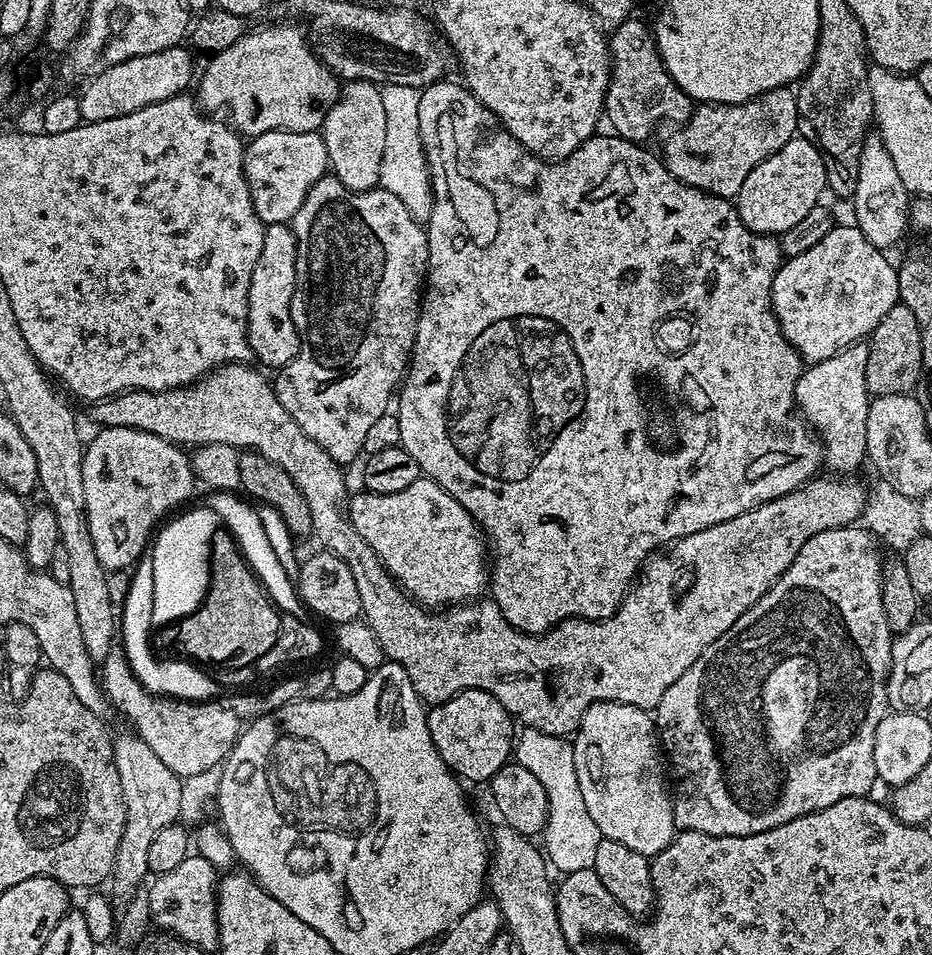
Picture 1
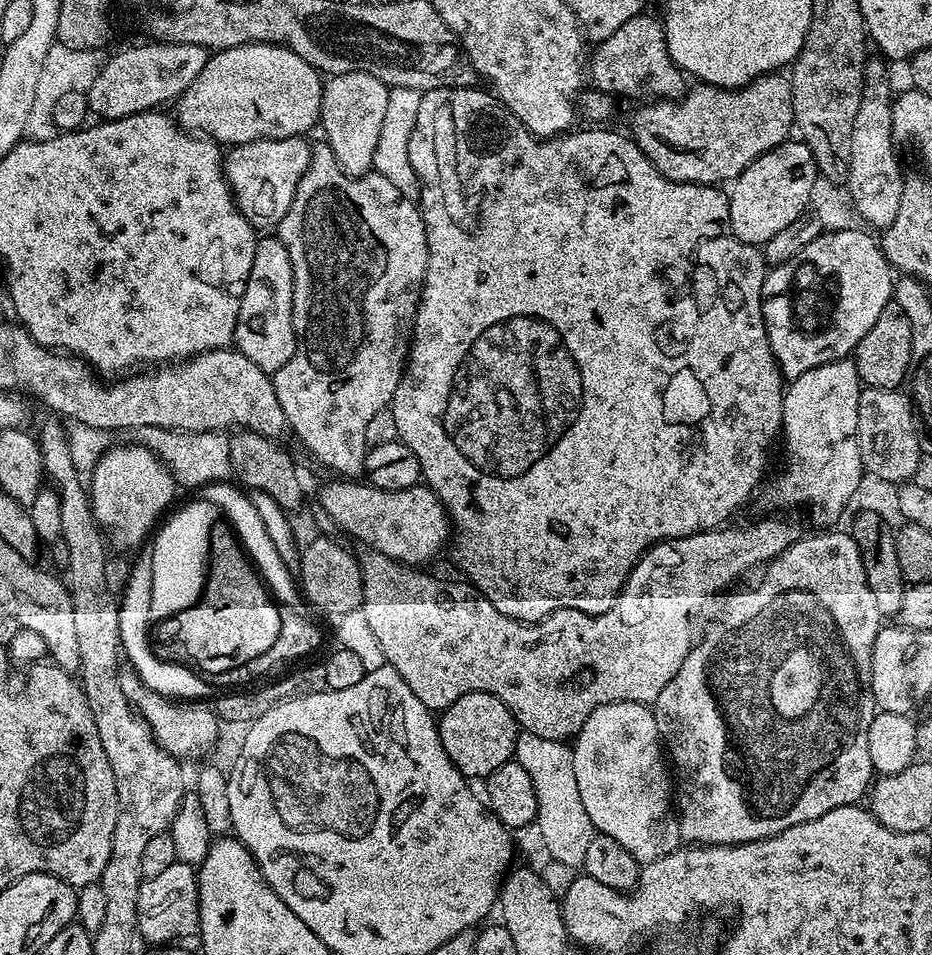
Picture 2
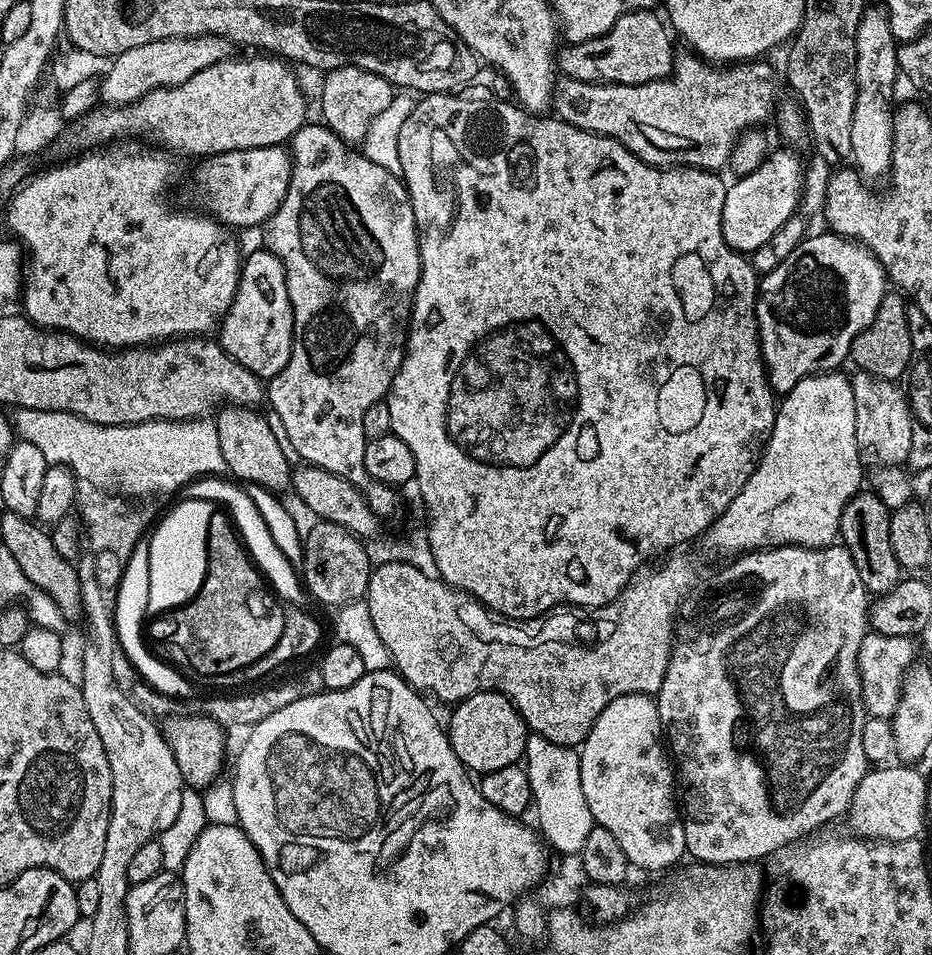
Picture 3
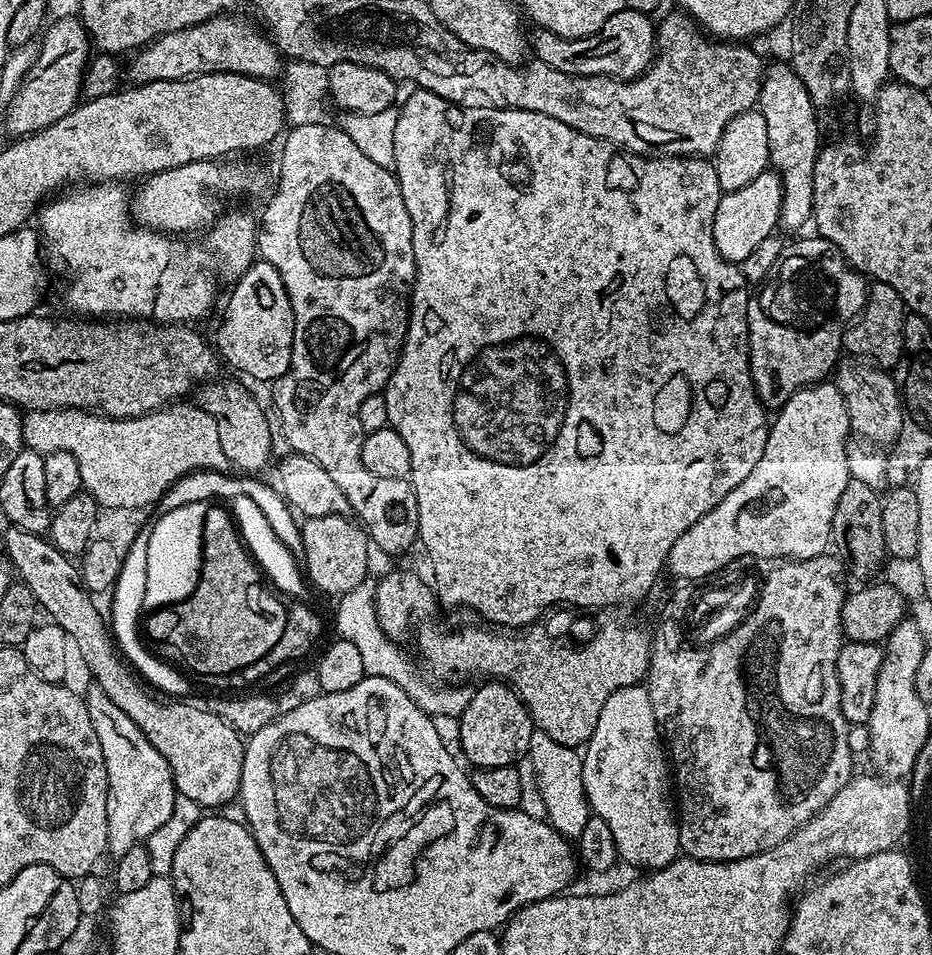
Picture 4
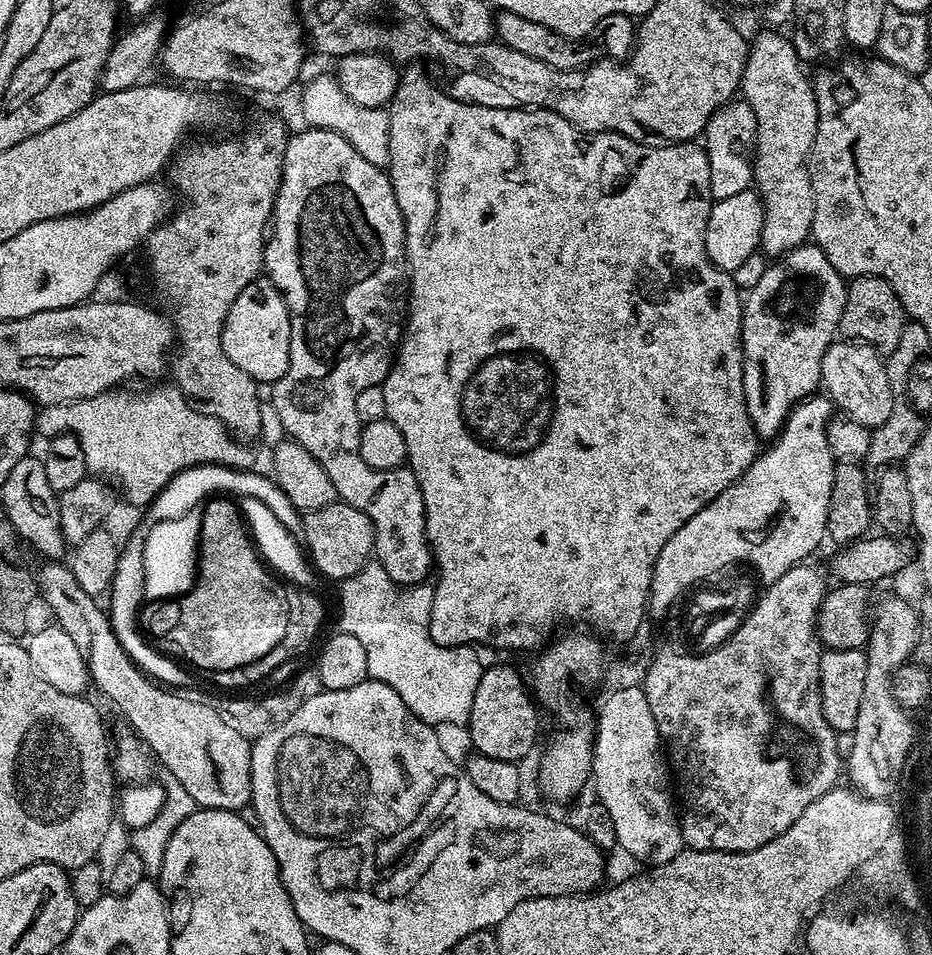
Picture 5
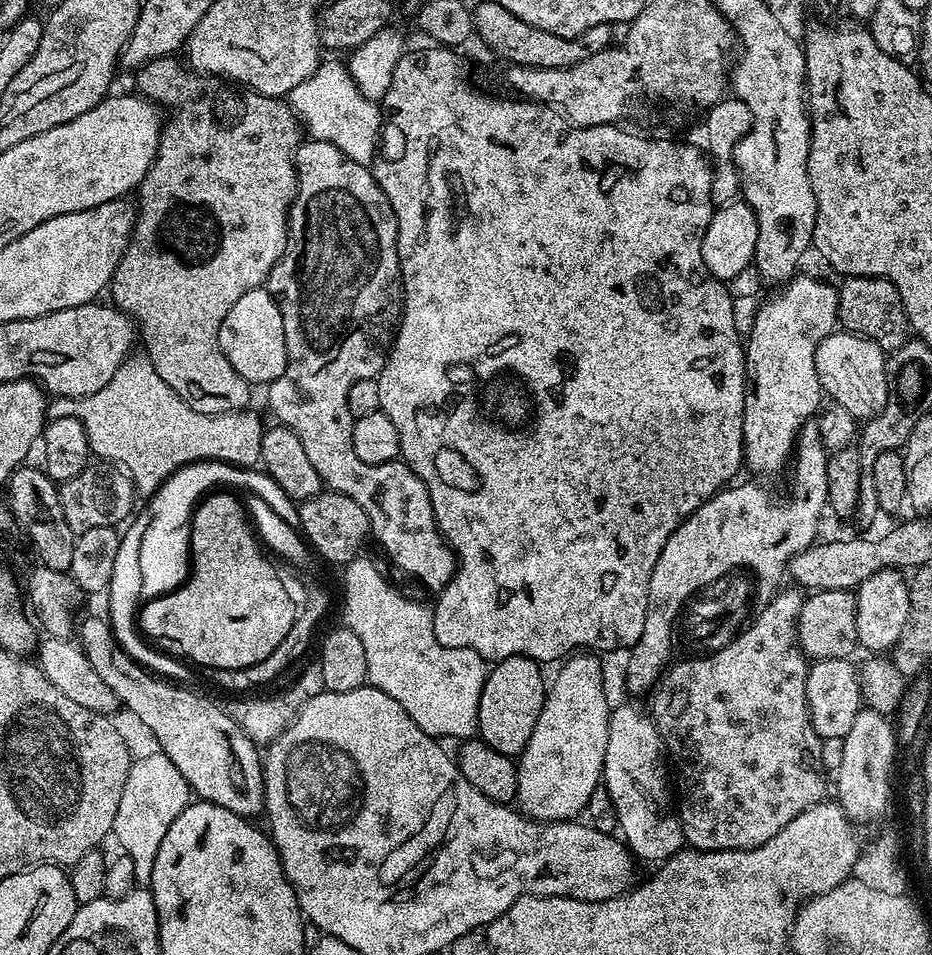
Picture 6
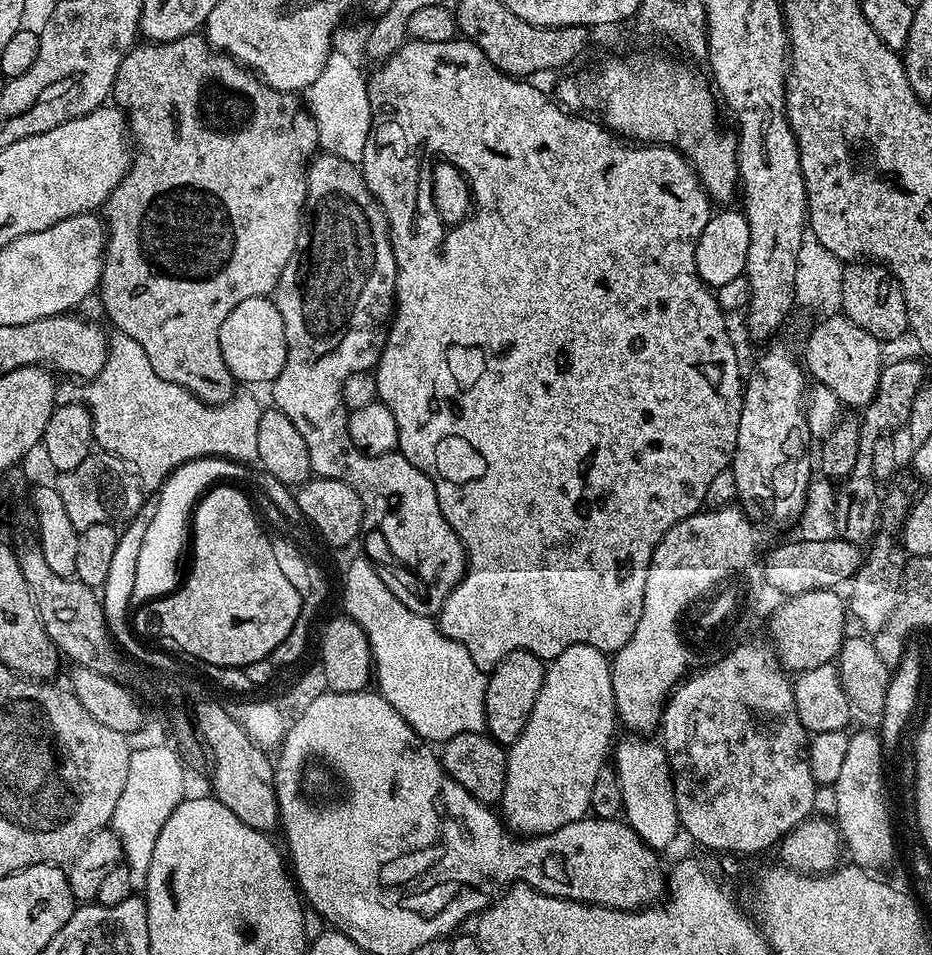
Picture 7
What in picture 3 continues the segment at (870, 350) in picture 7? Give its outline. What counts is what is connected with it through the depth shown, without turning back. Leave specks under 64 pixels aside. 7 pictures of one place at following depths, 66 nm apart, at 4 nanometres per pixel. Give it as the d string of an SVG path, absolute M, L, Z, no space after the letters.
M856 370L853 373L851 373L850 379L854 392L854 414L856 415L854 430L856 431L860 447L867 455L869 452L877 460L875 462L877 465L895 469L897 466L903 465L910 454L911 438L914 431L914 417L908 403L908 397L901 389L900 392L896 389L897 385L893 381L872 376L869 372Z

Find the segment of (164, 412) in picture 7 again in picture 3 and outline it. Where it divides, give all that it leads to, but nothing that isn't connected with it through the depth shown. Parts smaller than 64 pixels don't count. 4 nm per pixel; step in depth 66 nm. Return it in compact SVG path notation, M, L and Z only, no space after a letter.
M18 408L11 413L10 423L15 439L30 442L42 450L48 464L65 464L77 479L86 478L100 490L117 488L128 496L146 496L154 492L176 492L201 477L219 477L228 472L222 446L218 446L218 430L211 419L147 420L141 424L99 424L69 412Z

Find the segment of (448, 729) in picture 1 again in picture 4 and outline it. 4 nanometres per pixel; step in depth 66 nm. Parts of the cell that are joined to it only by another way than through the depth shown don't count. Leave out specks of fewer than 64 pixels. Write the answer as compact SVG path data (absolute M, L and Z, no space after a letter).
M484 682L473 691L466 710L458 717L463 759L473 769L513 766L528 755L534 725L522 698L503 682Z

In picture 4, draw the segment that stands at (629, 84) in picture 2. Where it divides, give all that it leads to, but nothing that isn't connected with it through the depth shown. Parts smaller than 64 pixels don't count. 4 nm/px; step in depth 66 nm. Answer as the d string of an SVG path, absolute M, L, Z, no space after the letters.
M618 10L618 14L610 14L610 18L606 18L606 22L602 22L602 26L594 34L589 36L583 36L582 38L562 38L558 34L554 34L550 30L545 28L536 28L533 31L533 36L531 40L530 36L530 48L532 48L536 53L534 53L535 59L540 60L546 66L554 66L554 70L562 70L562 74L570 74L571 76L610 76L613 80L635 80L636 77L641 76L649 66L652 65L653 59L656 54L656 24L653 17L647 12L639 12L638 10Z

